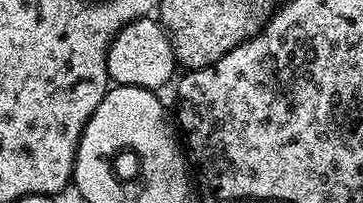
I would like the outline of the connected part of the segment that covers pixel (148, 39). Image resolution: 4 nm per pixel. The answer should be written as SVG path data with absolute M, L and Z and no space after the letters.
M143 16L126 24L115 36L115 41L107 47L107 79L112 85L137 86L160 90L177 76L175 47L159 23L158 19Z

